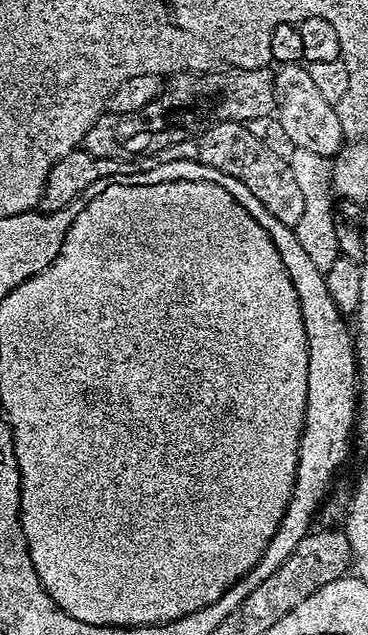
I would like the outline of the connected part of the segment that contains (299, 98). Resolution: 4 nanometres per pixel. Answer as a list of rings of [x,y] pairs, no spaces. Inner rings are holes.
[[[303,64],[281,65],[272,78],[276,108],[274,117],[280,120],[280,129],[290,144],[297,150],[323,157],[335,157],[344,142],[340,120],[336,115],[333,102],[322,99],[318,87],[310,80],[307,68]]]

